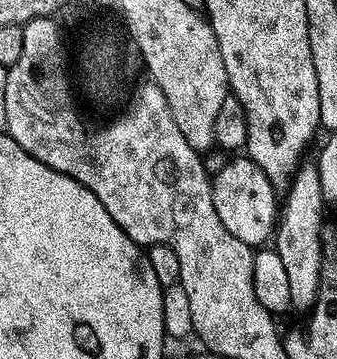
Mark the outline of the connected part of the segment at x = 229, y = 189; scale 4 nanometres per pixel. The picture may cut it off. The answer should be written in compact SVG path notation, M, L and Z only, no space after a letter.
M236 156L219 175L212 178L211 187L216 214L231 235L254 247L262 246L266 242L264 240L272 236L279 213L277 191L273 182L248 156Z

